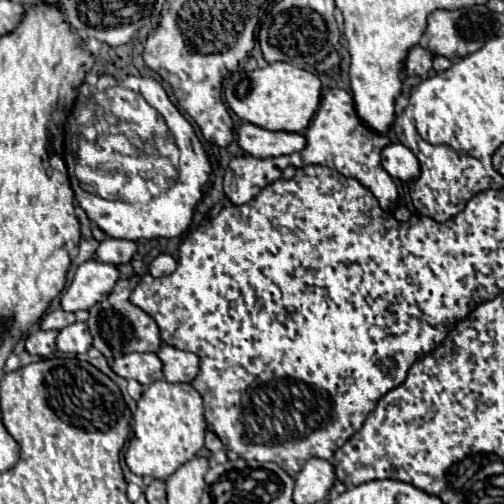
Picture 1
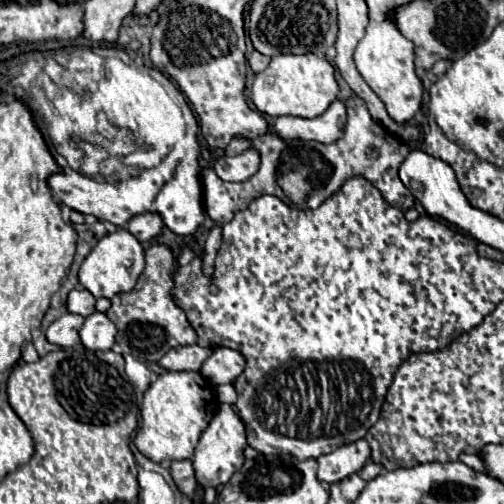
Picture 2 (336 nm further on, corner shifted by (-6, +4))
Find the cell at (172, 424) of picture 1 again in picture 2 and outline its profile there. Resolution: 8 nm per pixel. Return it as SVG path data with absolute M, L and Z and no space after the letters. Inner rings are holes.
M164 372L148 388L142 402L142 426L136 432L136 448L150 460L186 460L192 458L200 434L206 430L218 400L210 382L200 372Z

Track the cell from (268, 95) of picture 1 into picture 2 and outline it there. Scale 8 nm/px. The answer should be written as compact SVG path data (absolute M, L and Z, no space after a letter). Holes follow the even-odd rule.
M280 54L274 56L270 66L256 76L250 98L256 108L268 116L316 118L336 100L338 92L340 88L334 78L334 68L326 58L318 58L316 54Z

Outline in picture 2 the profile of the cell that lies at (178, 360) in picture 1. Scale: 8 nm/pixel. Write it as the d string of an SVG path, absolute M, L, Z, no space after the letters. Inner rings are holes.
M214 348L212 356L204 362L200 374L214 386L232 384L244 372L246 360L238 350L232 348Z

